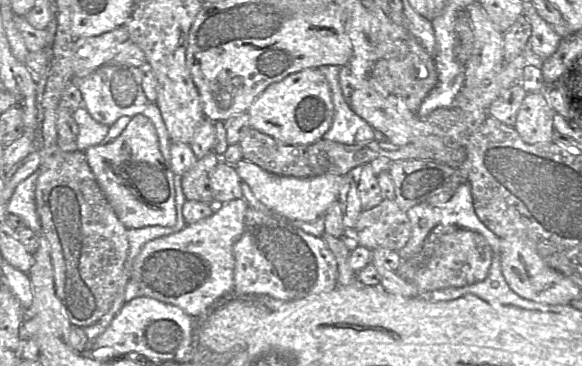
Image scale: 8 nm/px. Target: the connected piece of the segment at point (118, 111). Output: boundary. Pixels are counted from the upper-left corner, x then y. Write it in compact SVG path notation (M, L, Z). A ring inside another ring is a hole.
M109 62L85 77L74 76L72 84L80 90L84 107L92 118L110 127L101 144L105 145L114 141L124 131L132 117L143 115L154 125L160 151L164 159L171 163L170 144L172 141L156 102L150 102L143 92L139 68L118 62Z

